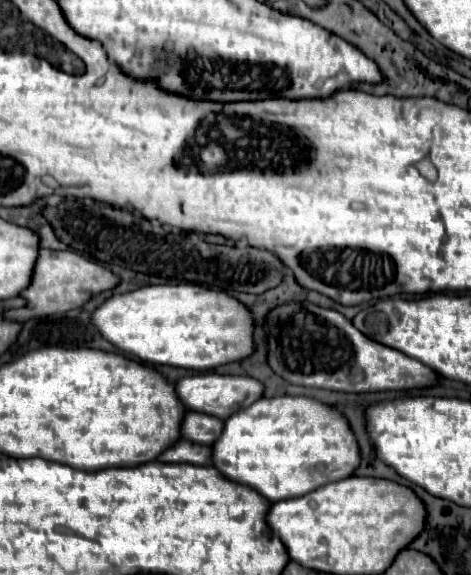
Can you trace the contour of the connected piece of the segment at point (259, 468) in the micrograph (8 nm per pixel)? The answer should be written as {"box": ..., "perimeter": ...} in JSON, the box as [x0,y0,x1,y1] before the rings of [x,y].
{"box":[212,396,358,502],"perimeter":[[[280,396],[280,398],[260,398],[248,408],[234,412],[224,420],[222,434],[212,444],[212,466],[228,480],[238,482],[242,486],[254,488],[270,502],[288,500],[302,496],[324,482],[334,482],[352,476],[358,466],[358,444],[354,434],[348,428],[348,422],[342,414],[324,406],[306,396]]]}

